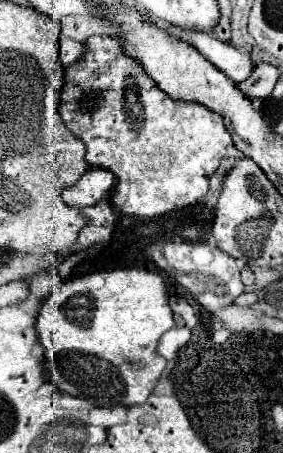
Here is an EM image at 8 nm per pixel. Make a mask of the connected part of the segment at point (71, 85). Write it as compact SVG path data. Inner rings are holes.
M94 35L84 41L84 55L66 67L64 77L88 77L88 81L64 81L64 97L108 97L108 101L96 101L92 113L80 113L76 101L60 101L60 115L66 127L84 141L86 163L90 167L100 167L116 175L116 185L110 193L112 205L124 215L136 217L160 217L174 209L184 209L198 203L208 191L208 177L218 169L220 161L226 157L242 159L234 149L232 137L226 131L222 117L204 109L202 105L188 105L182 101L172 101L166 93L156 89L152 79L148 81L92 81L92 77L148 77L128 55L122 53L118 37Z

